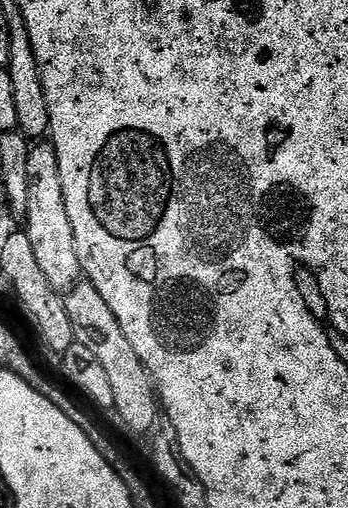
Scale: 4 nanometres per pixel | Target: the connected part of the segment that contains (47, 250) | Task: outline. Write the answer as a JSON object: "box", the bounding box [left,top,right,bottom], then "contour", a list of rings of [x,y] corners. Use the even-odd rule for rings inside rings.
{"box":[25,140,82,292],"contour":[[[39,140],[30,147],[26,163],[28,180],[28,208],[25,215],[25,233],[36,253],[37,264],[45,280],[55,290],[67,292],[80,281],[82,266],[77,256],[73,228],[69,224],[69,208],[65,208],[65,188],[61,188],[61,168],[57,164],[57,152],[50,141]]]}

